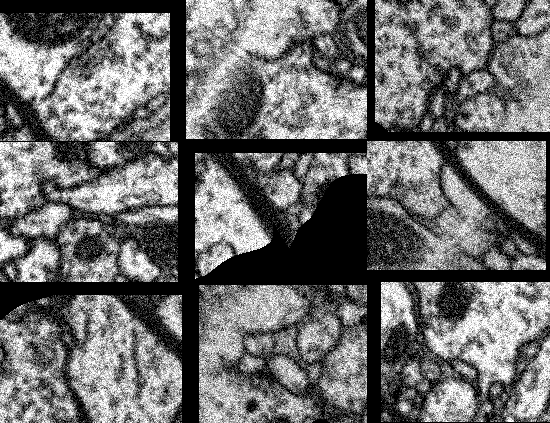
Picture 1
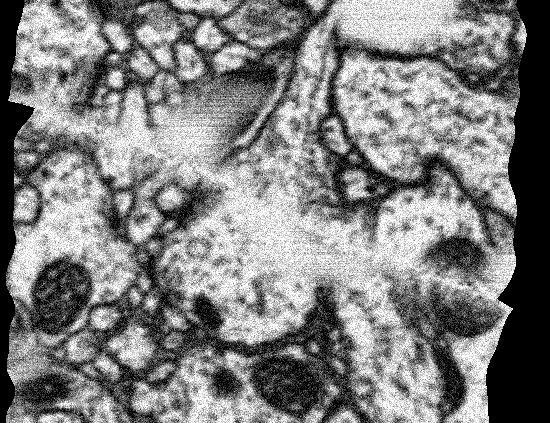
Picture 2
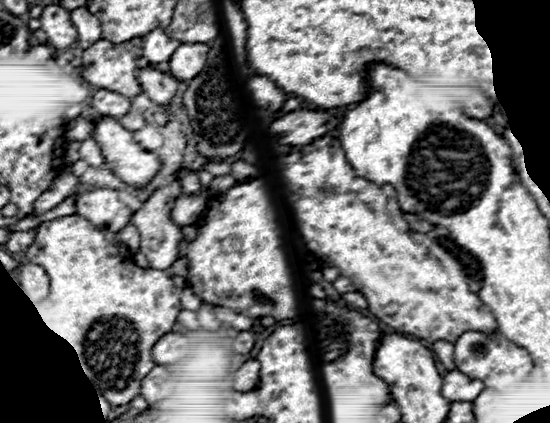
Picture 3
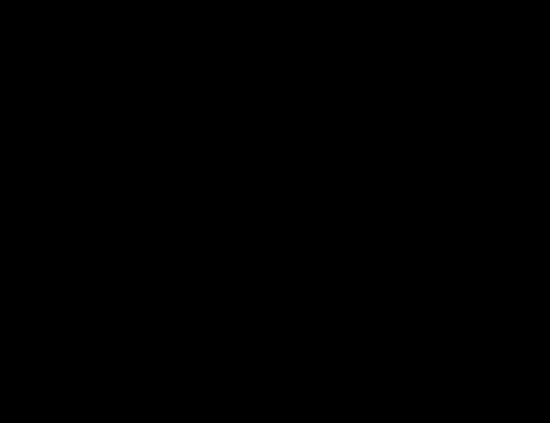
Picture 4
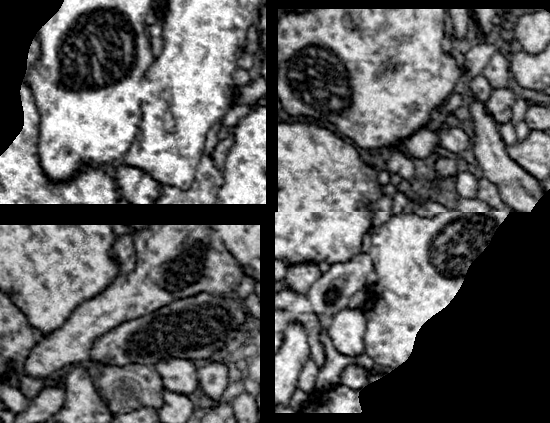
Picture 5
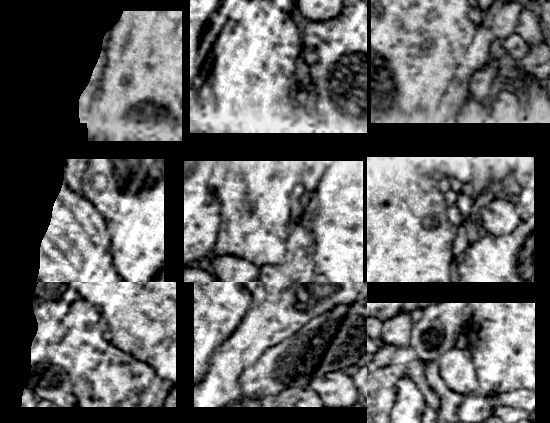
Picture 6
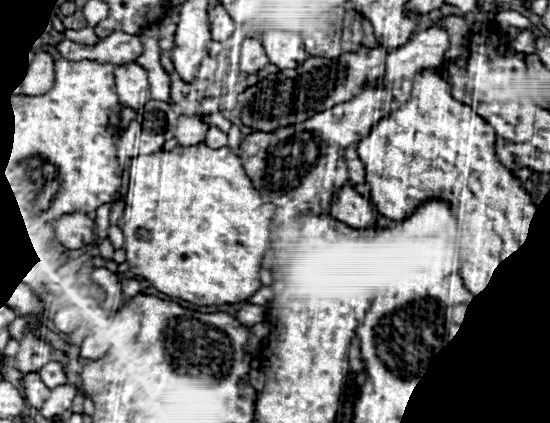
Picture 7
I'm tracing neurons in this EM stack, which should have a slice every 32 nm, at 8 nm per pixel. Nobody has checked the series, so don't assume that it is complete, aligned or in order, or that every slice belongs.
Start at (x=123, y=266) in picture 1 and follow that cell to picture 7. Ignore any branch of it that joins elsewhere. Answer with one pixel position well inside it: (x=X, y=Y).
(x=285, y=50)

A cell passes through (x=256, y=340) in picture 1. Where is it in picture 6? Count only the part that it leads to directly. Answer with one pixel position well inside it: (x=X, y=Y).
(x=429, y=422)

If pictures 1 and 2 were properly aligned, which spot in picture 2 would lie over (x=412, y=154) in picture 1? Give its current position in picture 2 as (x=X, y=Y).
(x=289, y=172)

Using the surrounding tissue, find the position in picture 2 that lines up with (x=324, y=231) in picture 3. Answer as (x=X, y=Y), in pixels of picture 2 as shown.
(x=347, y=293)

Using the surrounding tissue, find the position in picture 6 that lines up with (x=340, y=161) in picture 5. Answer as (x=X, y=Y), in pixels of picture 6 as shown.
(x=396, y=180)

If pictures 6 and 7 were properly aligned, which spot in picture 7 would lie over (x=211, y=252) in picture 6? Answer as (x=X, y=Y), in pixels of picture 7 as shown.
(x=375, y=235)

